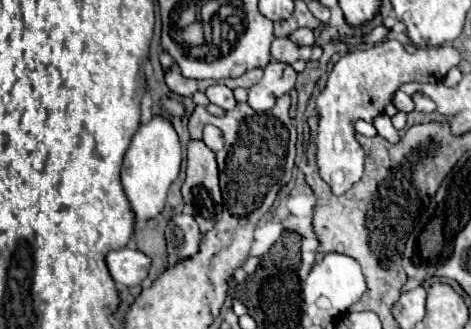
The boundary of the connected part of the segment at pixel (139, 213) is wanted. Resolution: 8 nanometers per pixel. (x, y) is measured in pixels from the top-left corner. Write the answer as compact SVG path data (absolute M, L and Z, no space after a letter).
M154 117L148 125L140 125L122 163L122 187L136 221L150 221L164 209L168 187L180 173L180 161L182 151L172 123Z

